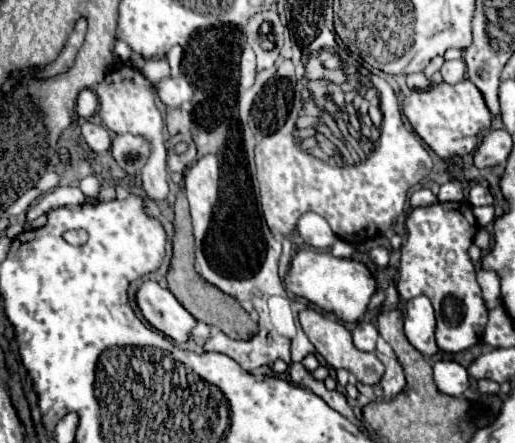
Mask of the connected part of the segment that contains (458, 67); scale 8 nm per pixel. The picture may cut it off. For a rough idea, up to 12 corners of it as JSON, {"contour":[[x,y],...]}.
{"contour":[[464,60],[444,62],[440,74],[446,84],[466,76]]}

